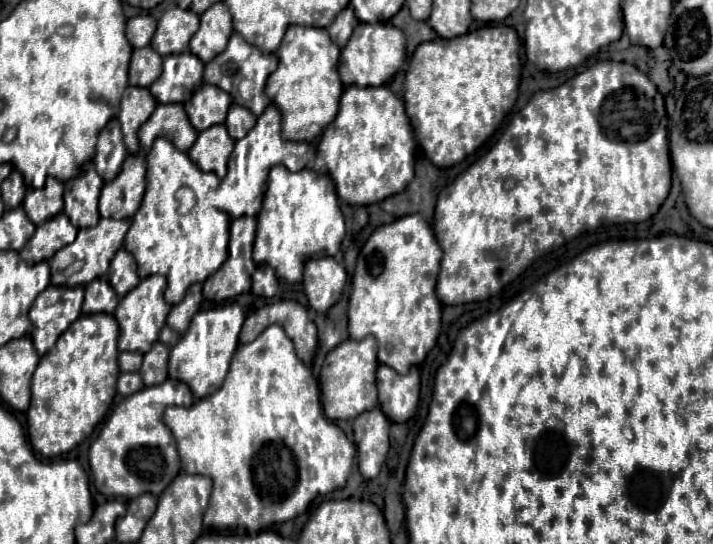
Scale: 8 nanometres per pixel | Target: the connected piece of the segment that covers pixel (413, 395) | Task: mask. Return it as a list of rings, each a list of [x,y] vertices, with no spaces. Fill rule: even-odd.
[[[380,364],[376,372],[378,380],[378,402],[382,412],[392,422],[406,422],[418,406],[420,396],[420,374],[418,368],[410,368],[408,374],[398,374],[390,366]]]

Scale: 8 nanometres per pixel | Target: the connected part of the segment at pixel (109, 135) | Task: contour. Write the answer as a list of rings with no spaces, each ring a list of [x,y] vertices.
[[[112,118],[98,136],[96,156],[92,160],[96,166],[96,172],[102,176],[104,182],[110,182],[120,172],[120,166],[122,166],[126,154],[128,154],[128,150],[122,140],[120,124],[116,118]]]

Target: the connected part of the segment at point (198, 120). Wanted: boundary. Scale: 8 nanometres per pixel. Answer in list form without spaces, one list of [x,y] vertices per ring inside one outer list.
[[[204,84],[186,104],[186,112],[188,118],[192,122],[192,126],[202,132],[214,124],[224,124],[228,108],[232,104],[230,94],[226,94],[224,90],[220,90],[218,86],[210,86]]]

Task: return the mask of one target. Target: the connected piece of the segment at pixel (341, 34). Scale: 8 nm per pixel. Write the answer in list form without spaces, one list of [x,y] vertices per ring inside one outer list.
[[[352,6],[344,8],[344,10],[336,16],[336,20],[332,22],[332,26],[328,28],[328,34],[330,34],[332,42],[334,42],[334,44],[338,44],[340,48],[342,48],[342,46],[346,46],[346,42],[348,42],[348,38],[350,38],[350,34],[352,34],[352,30],[356,28],[356,24],[358,24],[358,18],[354,16]]]

